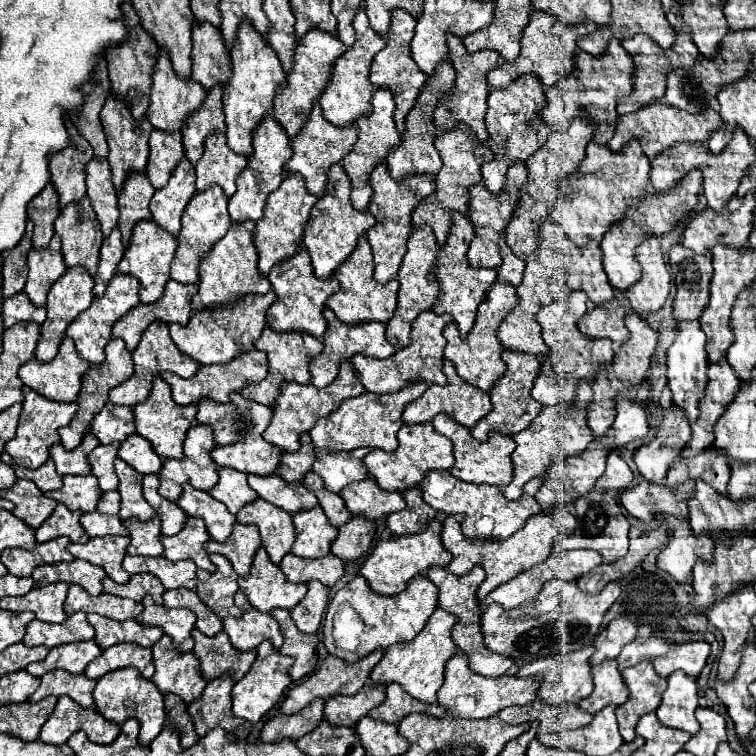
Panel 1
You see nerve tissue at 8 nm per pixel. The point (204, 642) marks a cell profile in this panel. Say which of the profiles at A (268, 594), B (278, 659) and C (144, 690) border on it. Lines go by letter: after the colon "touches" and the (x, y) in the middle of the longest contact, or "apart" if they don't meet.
A: apart
B: touches (250, 666)
C: apart

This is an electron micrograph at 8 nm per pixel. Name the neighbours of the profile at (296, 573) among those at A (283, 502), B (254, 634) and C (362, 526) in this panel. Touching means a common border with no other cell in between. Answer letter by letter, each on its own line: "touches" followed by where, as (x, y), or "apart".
A: apart
B: apart
C: touches (336, 555)

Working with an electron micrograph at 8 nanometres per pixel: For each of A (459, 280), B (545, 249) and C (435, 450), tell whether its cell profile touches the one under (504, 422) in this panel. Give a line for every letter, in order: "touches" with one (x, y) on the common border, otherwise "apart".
A: apart
B: touches (521, 351)
C: apart

